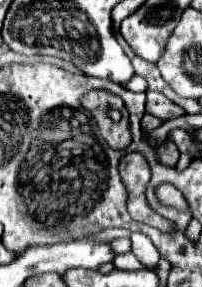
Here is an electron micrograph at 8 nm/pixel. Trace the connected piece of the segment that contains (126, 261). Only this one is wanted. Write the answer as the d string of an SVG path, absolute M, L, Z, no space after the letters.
M132 252L120 254L120 256L114 260L114 266L116 266L116 268L122 268L122 270L140 270L140 268L144 268Z

